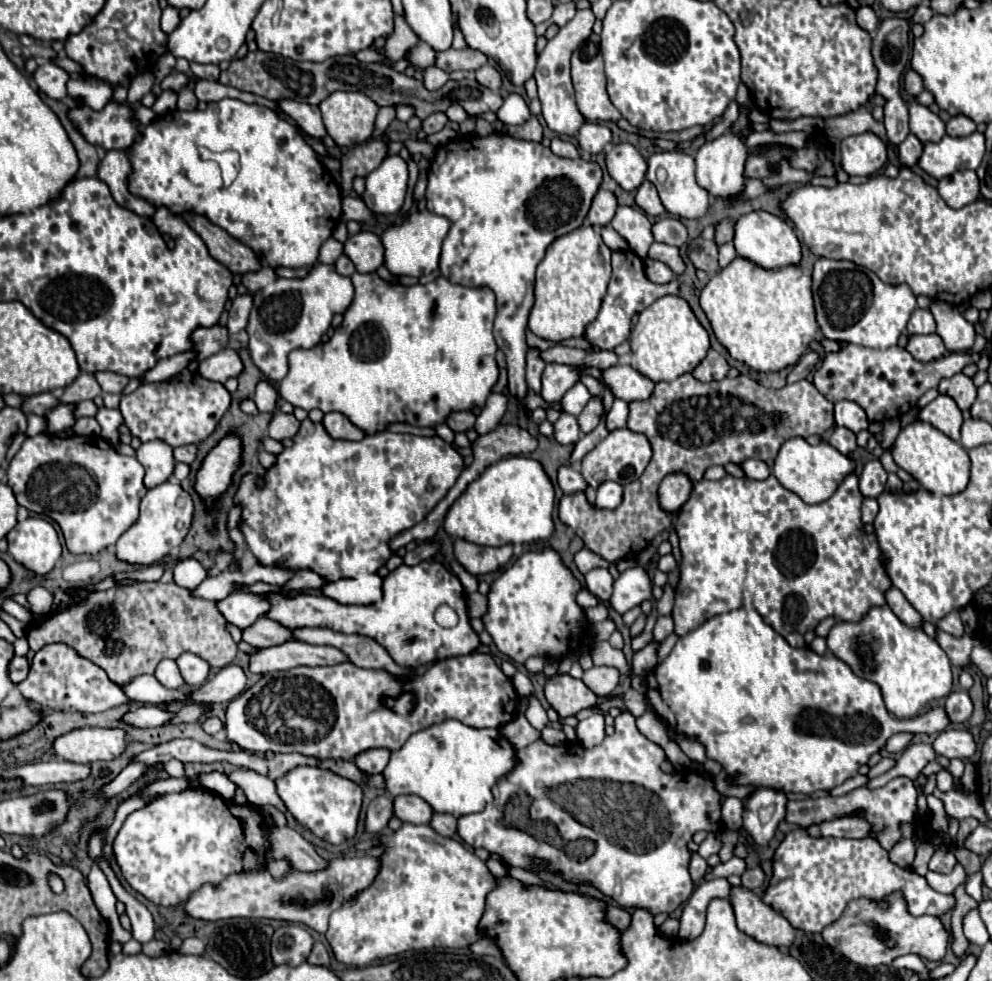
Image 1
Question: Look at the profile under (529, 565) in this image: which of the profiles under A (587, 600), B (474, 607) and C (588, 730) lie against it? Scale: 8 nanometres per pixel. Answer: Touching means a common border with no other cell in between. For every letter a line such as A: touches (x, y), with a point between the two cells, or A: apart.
A: touches (576, 601)
B: touches (486, 607)
C: apart

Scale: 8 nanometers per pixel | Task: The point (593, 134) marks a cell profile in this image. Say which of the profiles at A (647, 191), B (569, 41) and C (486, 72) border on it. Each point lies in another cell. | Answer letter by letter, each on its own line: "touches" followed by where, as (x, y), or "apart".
A: apart
B: touches (579, 128)
C: apart

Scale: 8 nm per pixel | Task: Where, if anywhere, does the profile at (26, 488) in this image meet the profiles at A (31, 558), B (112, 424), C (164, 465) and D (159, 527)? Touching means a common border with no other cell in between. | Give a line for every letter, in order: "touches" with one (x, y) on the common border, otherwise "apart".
A: touches (41, 515)
B: touches (108, 442)
C: touches (143, 470)
D: touches (134, 522)

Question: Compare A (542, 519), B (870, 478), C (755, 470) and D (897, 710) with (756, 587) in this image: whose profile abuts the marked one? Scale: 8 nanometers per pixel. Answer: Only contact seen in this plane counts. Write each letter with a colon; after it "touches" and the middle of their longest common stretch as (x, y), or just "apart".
A: apart
B: touches (859, 489)
C: touches (757, 479)
D: touches (862, 616)

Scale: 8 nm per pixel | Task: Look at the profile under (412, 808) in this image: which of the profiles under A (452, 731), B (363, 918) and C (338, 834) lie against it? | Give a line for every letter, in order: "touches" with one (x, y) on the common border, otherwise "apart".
A: touches (417, 796)
B: touches (416, 823)
C: apart

